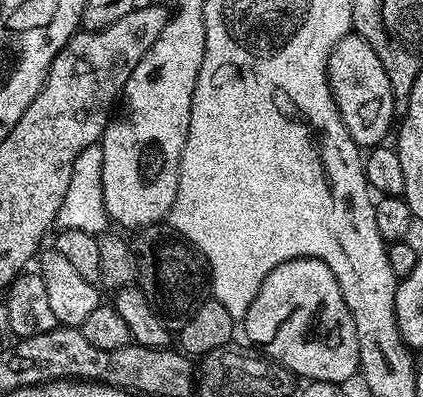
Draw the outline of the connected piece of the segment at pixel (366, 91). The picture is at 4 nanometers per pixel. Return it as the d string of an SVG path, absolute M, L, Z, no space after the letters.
M347 35L335 43L326 60L326 82L330 85L340 119L354 142L360 147L381 146L386 141L390 124L392 129L396 121L394 96L388 75L384 75L384 66L363 37Z

